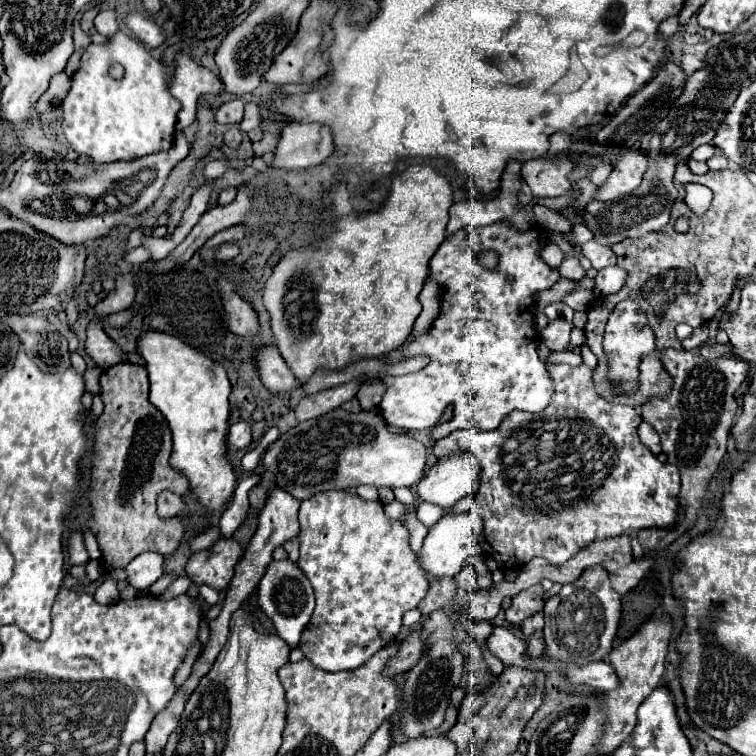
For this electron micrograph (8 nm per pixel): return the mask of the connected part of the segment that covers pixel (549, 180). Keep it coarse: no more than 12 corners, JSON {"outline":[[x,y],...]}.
{"outline":[[554,134],[548,152],[522,166],[536,198],[560,198],[572,188],[574,164],[560,158],[570,136]]}

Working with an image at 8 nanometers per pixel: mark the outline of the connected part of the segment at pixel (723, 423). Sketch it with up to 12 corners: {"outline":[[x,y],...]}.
{"outline":[[664,350],[670,394],[642,420],[683,460],[677,521],[640,530],[666,548],[696,522],[726,454],[748,364]]}

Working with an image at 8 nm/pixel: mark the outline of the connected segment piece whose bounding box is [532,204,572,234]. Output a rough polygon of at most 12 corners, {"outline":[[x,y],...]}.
{"outline":[[534,204],[536,222],[552,232],[570,234],[572,222],[560,212]]}

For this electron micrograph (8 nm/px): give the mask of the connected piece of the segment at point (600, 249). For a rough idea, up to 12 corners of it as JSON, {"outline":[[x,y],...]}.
{"outline":[[594,240],[582,244],[582,254],[596,270],[616,264],[612,248]]}

